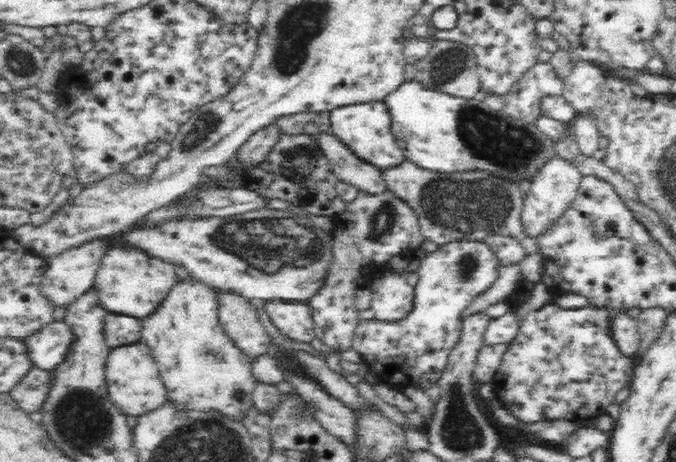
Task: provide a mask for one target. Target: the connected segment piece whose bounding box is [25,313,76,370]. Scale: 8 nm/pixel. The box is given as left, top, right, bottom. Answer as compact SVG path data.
M60 315L48 322L32 336L25 338L33 364L53 370L67 357L76 335Z

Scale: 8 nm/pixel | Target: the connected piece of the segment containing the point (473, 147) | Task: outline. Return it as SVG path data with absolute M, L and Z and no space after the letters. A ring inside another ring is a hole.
M404 81L384 100L392 113L393 131L405 158L434 172L454 176L470 170L486 170L492 176L525 188L546 163L562 154L559 142L542 132L534 121L494 112L476 94L468 100L426 88L421 82ZM478 160L482 164L488 162L488 166L476 164Z

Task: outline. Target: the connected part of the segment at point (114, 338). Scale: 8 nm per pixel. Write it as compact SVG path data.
M108 312L103 322L103 333L107 345L112 349L122 344L138 342L141 337L142 321L134 316L122 316Z

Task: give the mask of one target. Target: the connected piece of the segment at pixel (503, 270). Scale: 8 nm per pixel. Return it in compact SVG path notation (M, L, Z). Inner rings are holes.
M519 262L512 264L501 264L499 268L498 278L494 284L486 291L477 296L466 308L462 308L458 321L472 316L476 313L484 312L492 304L496 302L507 301L508 296L524 286L523 272Z

